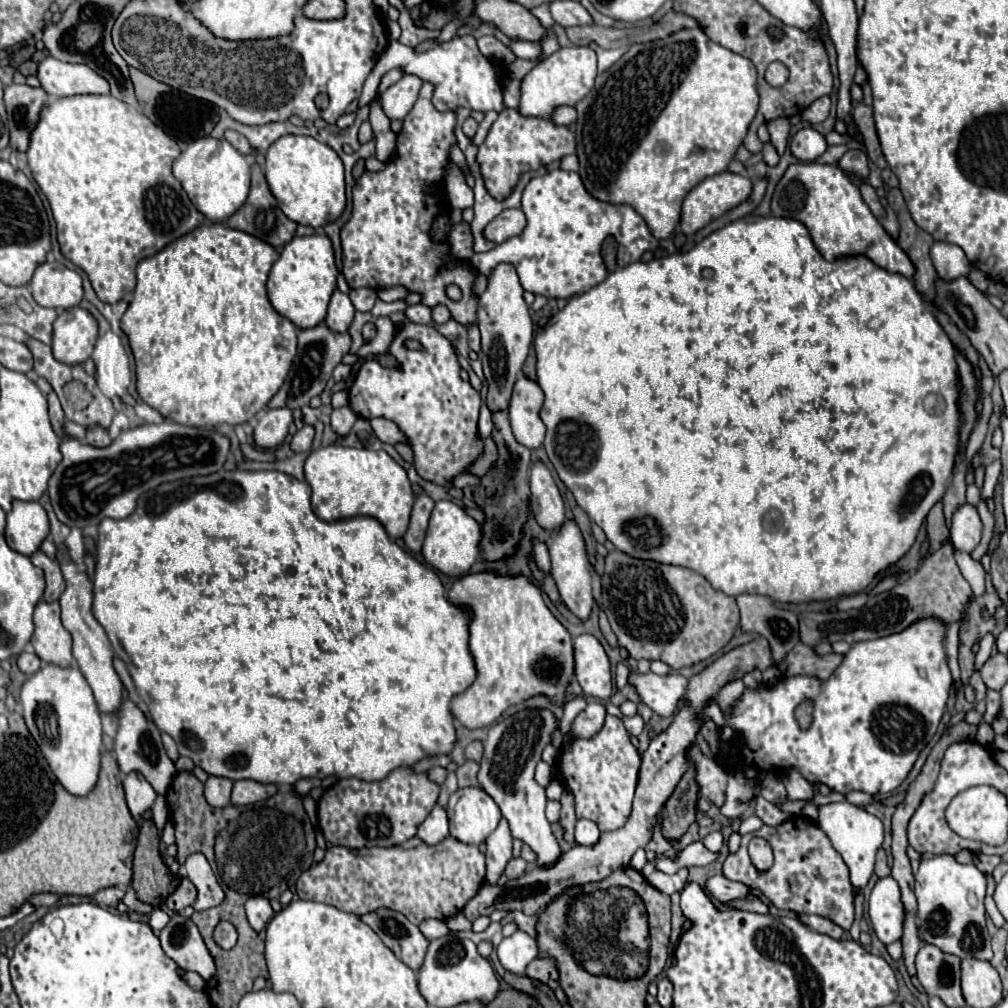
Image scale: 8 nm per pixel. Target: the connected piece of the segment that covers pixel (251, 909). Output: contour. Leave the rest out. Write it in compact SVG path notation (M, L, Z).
M251 897L245 903L245 911L247 911L249 923L255 931L263 931L265 925L269 923L269 919L275 915L269 905L269 899L265 899L265 897Z

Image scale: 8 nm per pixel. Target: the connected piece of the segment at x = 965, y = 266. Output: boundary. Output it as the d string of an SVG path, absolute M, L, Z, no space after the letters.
M935 241L935 245L931 247L931 261L937 269L937 275L945 281L953 281L969 273L969 261L957 245Z

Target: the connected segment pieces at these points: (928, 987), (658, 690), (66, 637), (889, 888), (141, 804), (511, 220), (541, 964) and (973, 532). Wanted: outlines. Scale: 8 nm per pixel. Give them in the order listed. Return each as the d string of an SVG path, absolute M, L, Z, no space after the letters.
M925 943L915 959L917 979L927 995L939 997L947 1007L963 1007L965 999L959 987L959 965L957 955L945 955L939 947Z
M651 671L629 673L629 685L635 689L639 699L657 715L671 717L683 697L683 675L659 677Z
M39 601L33 613L33 637L31 645L37 657L45 663L57 663L59 667L69 667L71 655L71 635L61 623L59 603Z
M889 875L875 883L869 897L869 919L881 943L889 945L903 935L905 907L899 883Z
M129 773L123 777L123 787L125 787L125 801L133 817L143 815L149 811L155 803L155 789L145 781L143 775L139 773Z
M505 209L485 229L485 237L495 243L503 243L509 237L519 235L525 229L525 213L521 209Z
M533 959L529 963L529 967L525 967L525 977L537 979L545 985L549 985L551 989L559 987L559 973L555 969L555 963L551 959Z
M963 503L951 517L951 541L957 551L971 553L981 541L981 519L977 507Z

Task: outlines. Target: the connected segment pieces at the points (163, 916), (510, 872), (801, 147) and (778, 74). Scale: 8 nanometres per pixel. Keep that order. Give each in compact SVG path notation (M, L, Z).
M155 909L155 911L151 913L149 925L151 925L151 929L153 929L155 933L159 933L167 923L169 923L169 915L167 915L163 909Z
M513 857L509 863L507 863L507 867L505 867L505 875L509 877L509 879L515 879L515 877L519 877L519 875L523 875L527 871L527 861L523 859L523 857Z
M805 127L793 135L789 149L801 161L815 161L817 157L821 157L825 153L827 143L821 133L817 133L811 127Z
M777 61L771 63L765 71L765 79L773 87L781 87L787 81L787 77L789 77L789 69L783 63L777 63Z

